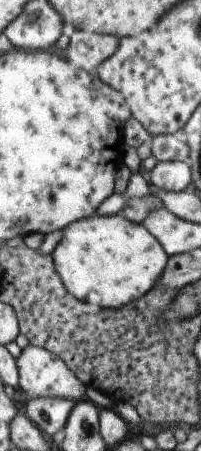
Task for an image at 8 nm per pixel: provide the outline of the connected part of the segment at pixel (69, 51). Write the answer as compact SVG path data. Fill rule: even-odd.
M76 30L74 34L68 32L68 37L65 59L90 74L94 74L98 64L110 58L119 45L118 38L106 34L86 34Z

